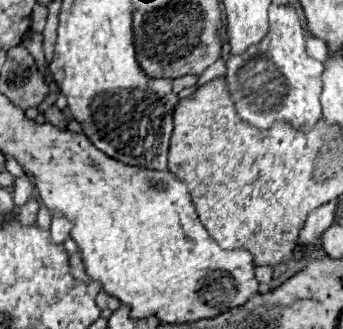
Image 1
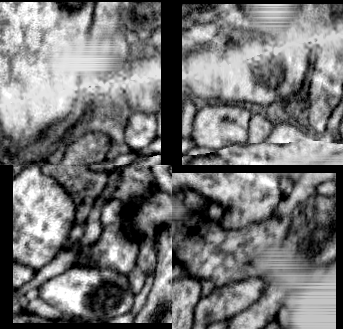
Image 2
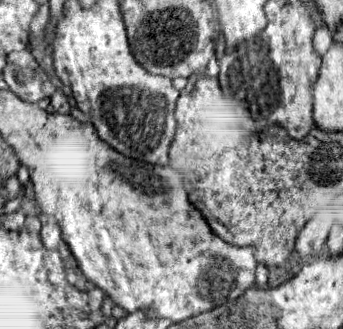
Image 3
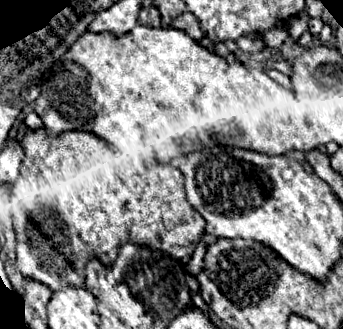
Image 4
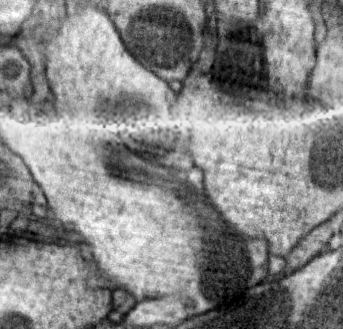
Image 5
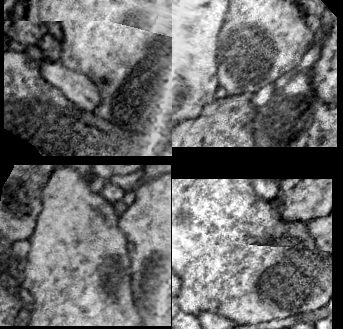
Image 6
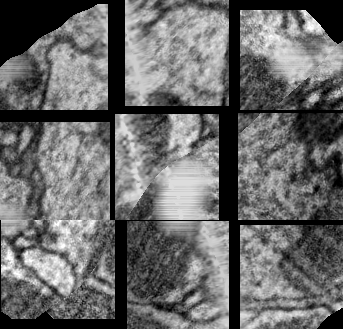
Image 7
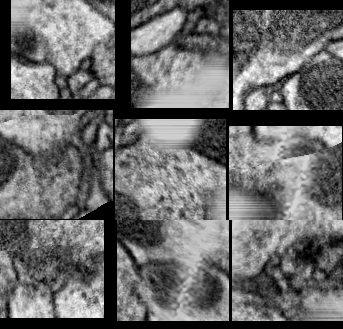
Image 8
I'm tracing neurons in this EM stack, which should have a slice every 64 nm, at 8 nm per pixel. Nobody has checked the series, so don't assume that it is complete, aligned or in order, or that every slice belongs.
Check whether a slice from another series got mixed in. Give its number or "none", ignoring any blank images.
2

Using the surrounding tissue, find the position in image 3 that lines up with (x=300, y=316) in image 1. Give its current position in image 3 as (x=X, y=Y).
(x=290, y=327)

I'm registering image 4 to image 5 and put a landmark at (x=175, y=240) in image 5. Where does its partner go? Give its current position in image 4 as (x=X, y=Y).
(x=131, y=98)

